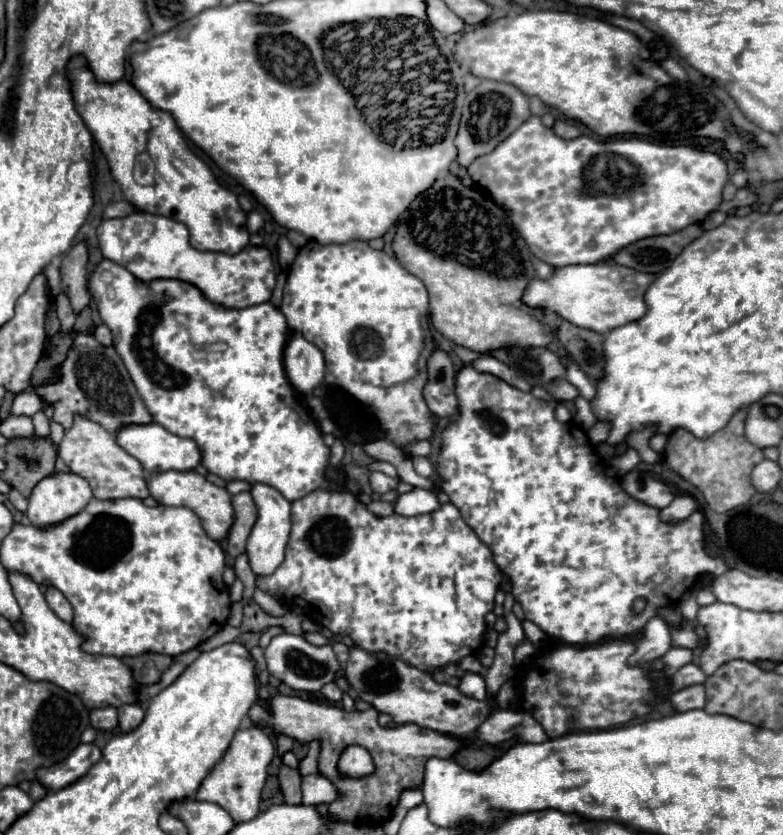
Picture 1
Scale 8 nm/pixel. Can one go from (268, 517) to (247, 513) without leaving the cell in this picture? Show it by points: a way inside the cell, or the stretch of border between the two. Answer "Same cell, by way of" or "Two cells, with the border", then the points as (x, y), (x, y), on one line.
Two cells, with the border (246, 554), (246, 543), (251, 530), (253, 530), (253, 526), (255, 526), (255, 522), (257, 522), (258, 516), (257, 505), (250, 492)

